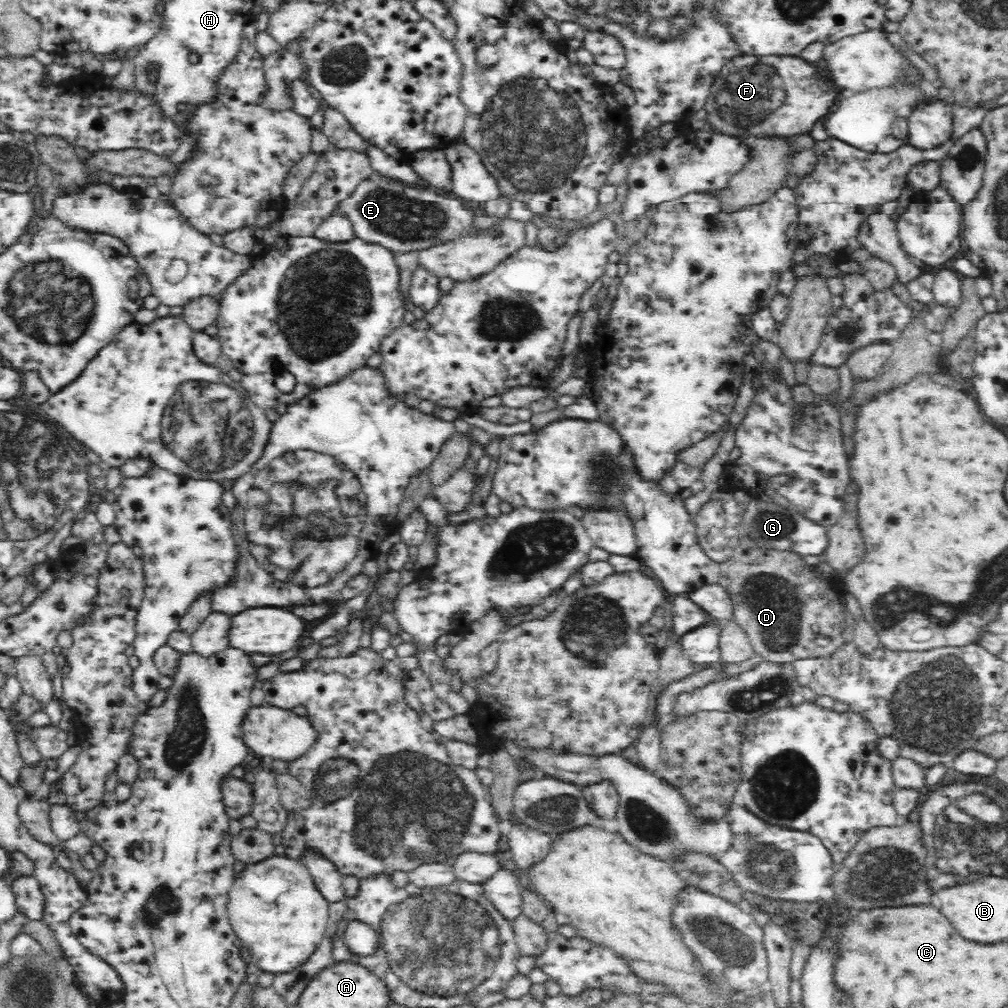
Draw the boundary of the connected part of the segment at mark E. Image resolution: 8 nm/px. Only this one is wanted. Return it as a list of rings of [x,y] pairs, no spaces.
[[[390,177],[362,179],[350,196],[336,204],[335,212],[350,220],[356,238],[384,246],[392,253],[422,251],[448,240],[481,235],[481,229],[476,226],[476,214],[464,208],[458,197],[446,198],[430,186],[414,188]]]

